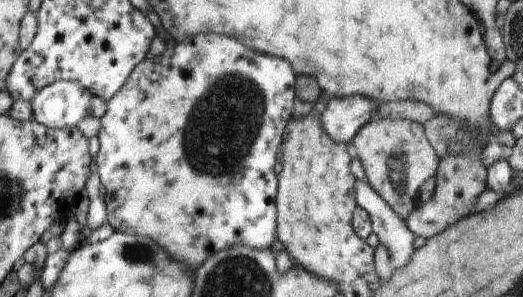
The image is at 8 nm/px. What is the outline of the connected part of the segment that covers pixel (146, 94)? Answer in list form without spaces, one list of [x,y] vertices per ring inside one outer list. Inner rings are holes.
[[[212,33],[198,34],[182,44],[168,44],[160,56],[146,57],[134,68],[134,72],[128,76],[125,86],[118,90],[118,94],[106,102],[107,110],[100,118],[102,122],[100,132],[98,132],[100,151],[94,160],[93,169],[100,178],[101,186],[106,190],[104,202],[108,212],[107,221],[114,231],[148,236],[156,240],[158,246],[170,252],[174,260],[182,262],[192,272],[214,252],[236,246],[236,244],[246,244],[254,250],[272,248],[274,251],[272,244],[277,236],[276,198],[278,190],[278,178],[274,167],[278,147],[283,142],[284,132],[292,118],[295,99],[295,75],[286,60],[246,48],[230,36]]]

